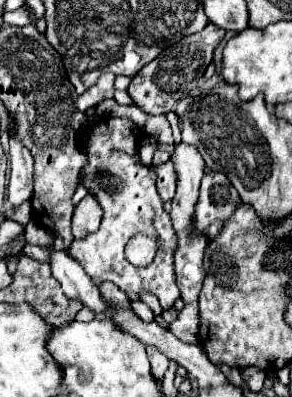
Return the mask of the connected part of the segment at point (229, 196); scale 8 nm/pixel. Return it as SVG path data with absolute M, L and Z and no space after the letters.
M210 171L202 177L200 199L196 205L194 225L196 229L212 239L224 225L226 219L236 211L240 203L238 191L232 187L228 177L220 171Z

